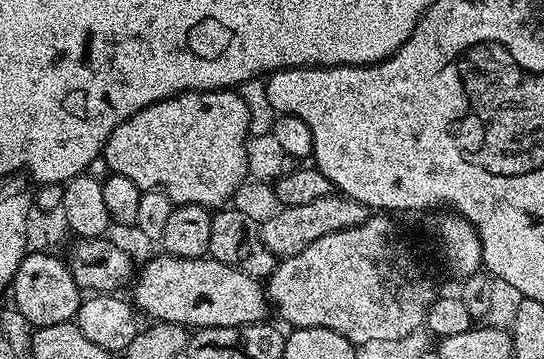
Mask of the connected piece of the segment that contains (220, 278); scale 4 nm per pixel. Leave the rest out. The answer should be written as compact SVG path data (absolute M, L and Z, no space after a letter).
M209 256L161 257L152 259L143 270L141 267L133 283L132 302L143 315L151 314L151 319L160 322L179 322L187 328L251 326L267 317L268 294L263 283L248 276L237 266L229 266Z

